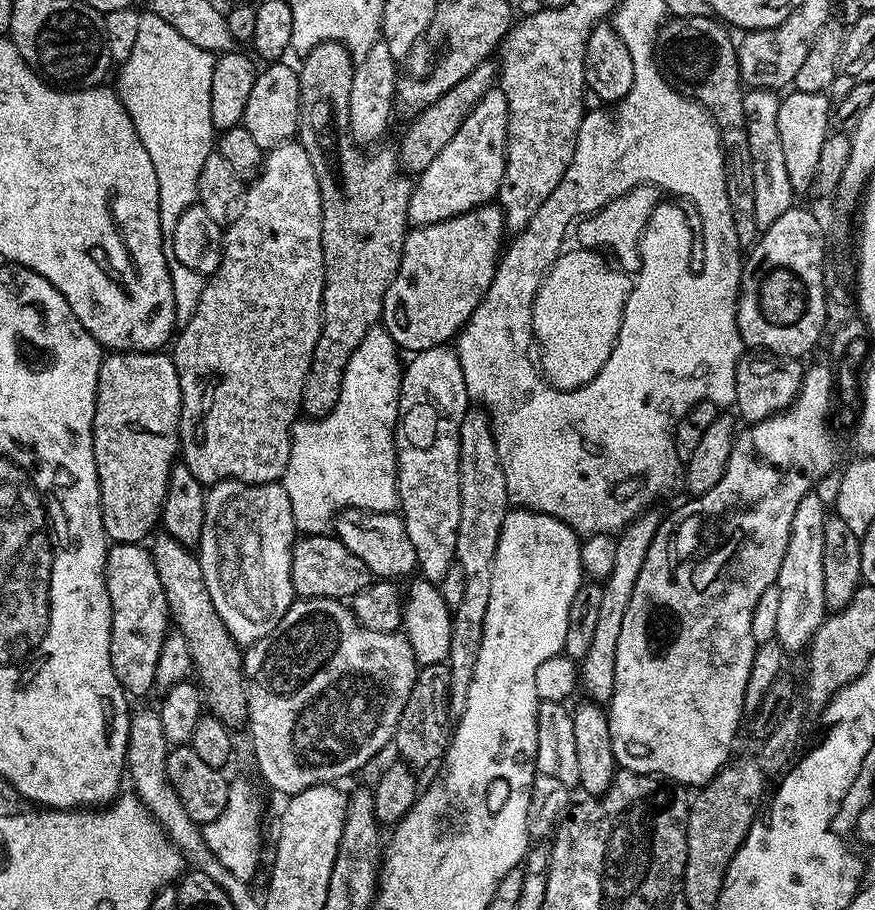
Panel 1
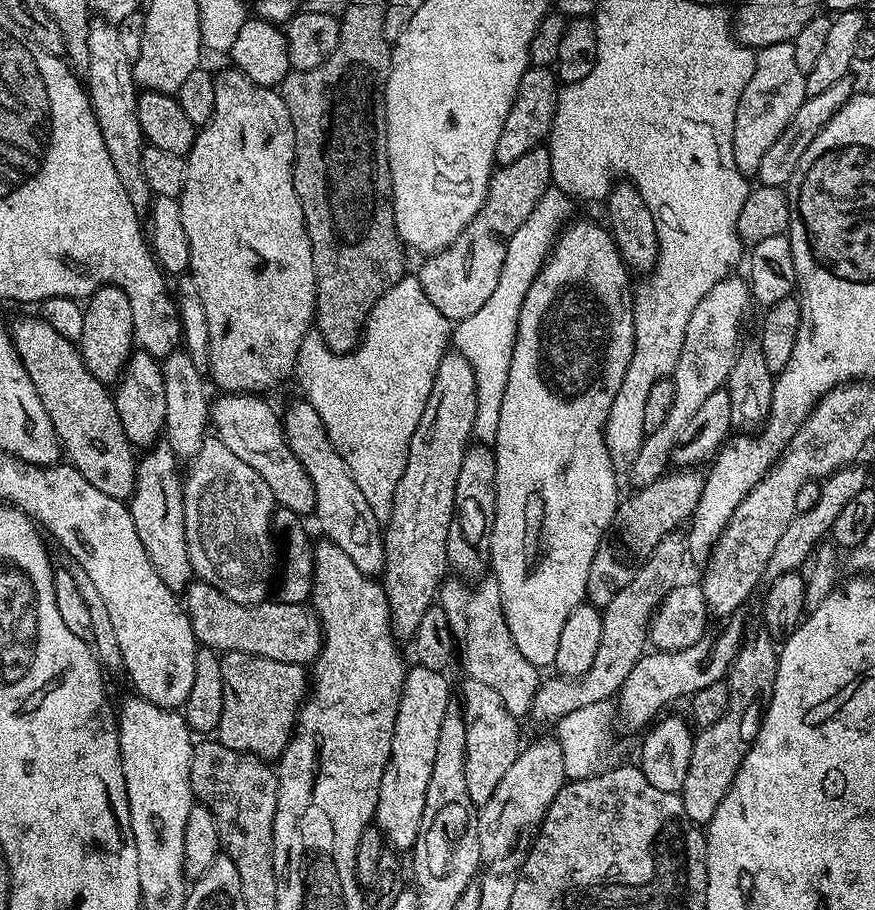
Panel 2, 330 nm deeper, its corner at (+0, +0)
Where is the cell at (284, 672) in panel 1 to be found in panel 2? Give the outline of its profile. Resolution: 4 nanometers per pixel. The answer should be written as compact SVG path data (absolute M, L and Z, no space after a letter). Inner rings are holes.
M225 652L221 655L222 666L222 718L218 739L230 750L249 752L269 762L283 754L300 705L310 691L310 676L299 664L274 662L270 658L247 656L241 652Z

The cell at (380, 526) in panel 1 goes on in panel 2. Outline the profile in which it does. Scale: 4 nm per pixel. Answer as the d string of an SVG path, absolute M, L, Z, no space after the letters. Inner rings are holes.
M225 392L217 397L210 404L210 424L215 439L222 441L237 458L242 458L246 466L258 473L258 478L270 486L270 494L279 507L294 510L302 518L311 517L316 511L314 486L306 470L302 470L298 458L294 458L294 450L290 450L286 442L284 425L278 412L260 394Z

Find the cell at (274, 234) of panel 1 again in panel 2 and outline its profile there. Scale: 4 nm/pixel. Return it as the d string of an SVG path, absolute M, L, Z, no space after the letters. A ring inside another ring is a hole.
M228 66L225 72L217 71L215 78L214 114L209 124L203 125L197 131L194 146L187 154L186 182L178 197L182 210L182 224L186 229L186 238L190 242L188 266L191 278L198 286L198 298L202 298L202 306L206 306L206 326L210 326L210 350L208 351L206 372L211 383L213 385L216 383L220 387L221 393L264 394L267 393L267 388L278 387L291 372L293 375L297 371L302 338L306 338L306 334L313 331L316 314L314 258L312 257L306 222L302 214L302 206L298 194L294 190L294 178L292 177L292 164L296 160L294 126L290 118L290 110L286 110L286 102L280 97L277 89L258 86L234 66Z

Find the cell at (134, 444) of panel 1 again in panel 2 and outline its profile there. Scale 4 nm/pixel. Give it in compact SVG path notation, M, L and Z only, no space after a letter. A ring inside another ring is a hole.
M102 284L98 291L87 297L83 310L82 334L78 341L80 356L94 378L101 380L105 386L111 385L120 379L134 351L136 327L130 298L126 298L126 294L118 286Z

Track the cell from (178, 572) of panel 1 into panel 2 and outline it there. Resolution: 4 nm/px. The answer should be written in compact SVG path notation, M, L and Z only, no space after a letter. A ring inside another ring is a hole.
M43 318L38 321L38 350L28 360L26 374L30 374L38 398L42 398L46 414L50 414L50 422L60 439L67 463L77 468L90 486L102 490L102 494L131 501L136 485L137 457L132 456L134 446L126 438L126 430L122 430L113 393L101 380L94 378L94 374L90 374L79 347L58 334L58 330Z

